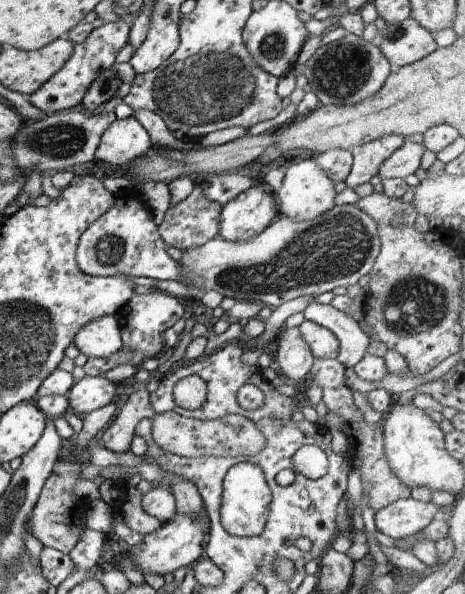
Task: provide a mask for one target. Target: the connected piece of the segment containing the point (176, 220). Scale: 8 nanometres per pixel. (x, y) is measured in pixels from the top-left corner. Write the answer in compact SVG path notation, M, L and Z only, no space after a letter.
M194 185L189 195L166 211L163 221L159 224L159 233L167 248L174 247L186 252L200 248L210 242L219 233L218 223L222 206L206 198L203 187Z

